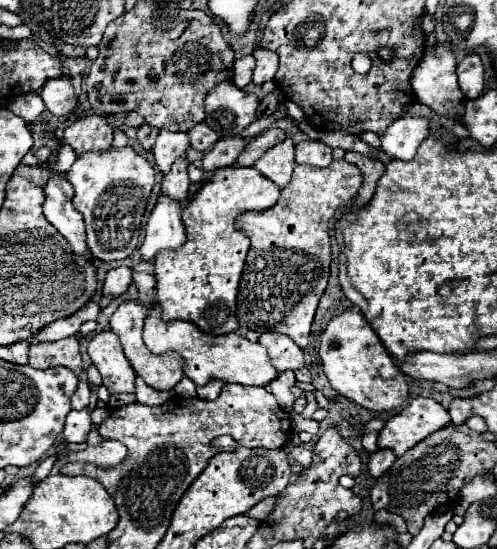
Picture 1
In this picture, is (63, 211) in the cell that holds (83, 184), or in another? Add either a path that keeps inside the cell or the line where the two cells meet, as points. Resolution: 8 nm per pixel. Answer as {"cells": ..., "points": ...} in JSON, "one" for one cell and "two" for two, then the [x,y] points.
{"cells":"two","points":[[66,173],[67,181],[71,183],[74,189],[72,204],[84,217],[86,244],[90,254],[93,254],[95,261]]}

